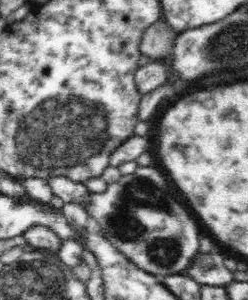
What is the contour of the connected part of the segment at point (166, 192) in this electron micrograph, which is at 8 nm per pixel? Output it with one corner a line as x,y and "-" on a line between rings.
138,166
133,174
122,175
116,182
107,184
106,190
104,190
102,194
99,192
88,192
88,204
86,205
88,215
98,222
103,232
103,236
105,236
116,247
116,249
124,254
124,256
128,257
136,266
138,266
138,268
141,268
157,277
170,276
170,274
186,274
185,271
190,268
190,264
192,264
192,261
196,258
196,254
199,253
200,242
198,242
198,224
194,222
192,214
190,214
190,212
188,212
188,210
186,210
186,208
184,208
184,206
172,196
172,190
170,190
170,186
168,186
164,174
162,174
160,170
156,170
156,168
150,168
150,166

